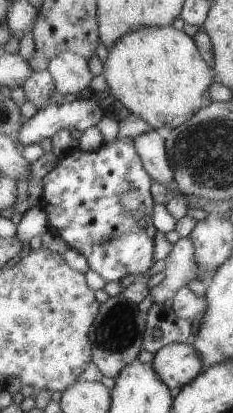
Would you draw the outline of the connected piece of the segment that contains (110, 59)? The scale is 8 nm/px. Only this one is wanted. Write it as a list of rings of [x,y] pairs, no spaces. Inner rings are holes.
[[[170,26],[131,30],[111,45],[102,75],[116,101],[157,131],[178,127],[201,108],[206,88],[213,81],[211,68],[201,58],[194,40]]]

